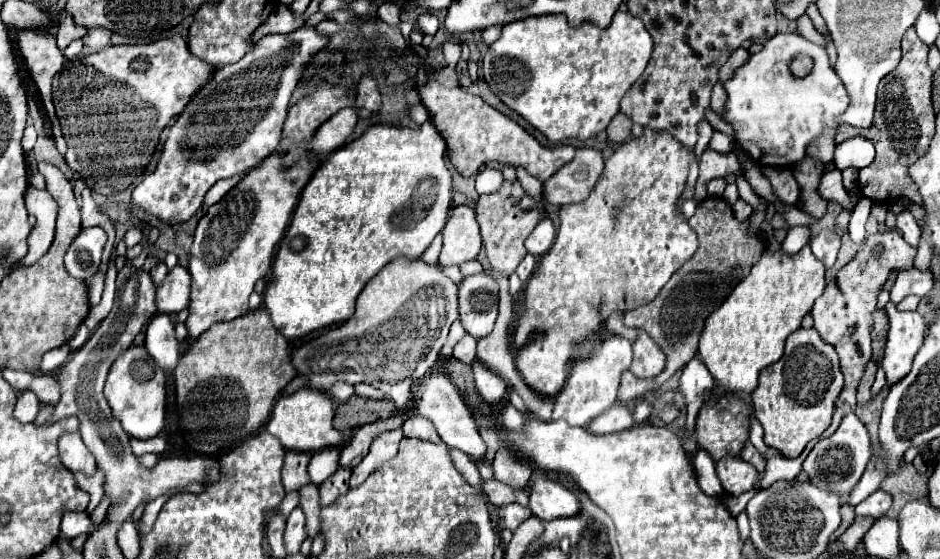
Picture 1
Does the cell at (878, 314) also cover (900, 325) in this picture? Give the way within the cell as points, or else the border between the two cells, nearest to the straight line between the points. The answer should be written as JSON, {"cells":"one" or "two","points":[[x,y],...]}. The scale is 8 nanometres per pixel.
{"cells":"two","points":[[884,371],[881,363],[882,356],[884,356],[888,332],[890,329],[889,315]]}

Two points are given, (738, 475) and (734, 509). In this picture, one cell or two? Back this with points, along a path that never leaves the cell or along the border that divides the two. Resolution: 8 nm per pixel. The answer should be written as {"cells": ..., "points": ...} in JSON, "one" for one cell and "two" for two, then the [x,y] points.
{"cells":"two","points":[[727,497],[739,497],[743,493],[750,491],[752,488],[757,487]]}

